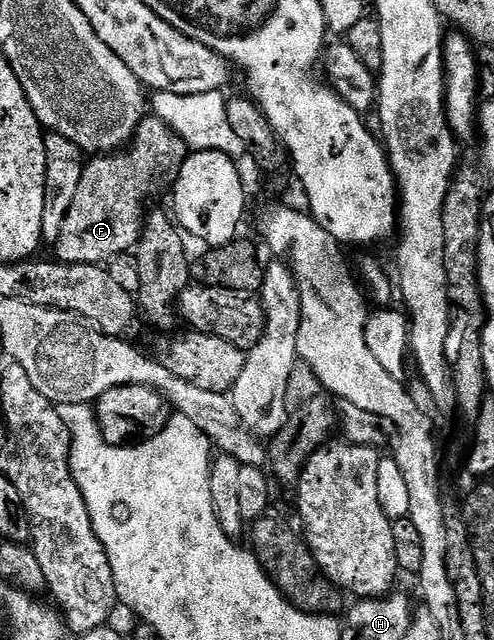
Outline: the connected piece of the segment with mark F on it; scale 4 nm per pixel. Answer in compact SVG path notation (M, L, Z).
M144 116L135 129L135 136L129 145L110 154L100 154L92 157L83 167L81 184L77 184L77 193L73 195L73 204L69 204L69 214L65 216L65 224L61 224L61 232L53 244L54 257L58 261L68 264L107 264L110 258L118 254L134 251L139 244L139 237L143 231L145 209L143 201L151 194L155 186L155 178L163 174L174 175L178 167L182 166L185 157L185 147L181 139L171 133L166 124L154 116Z

